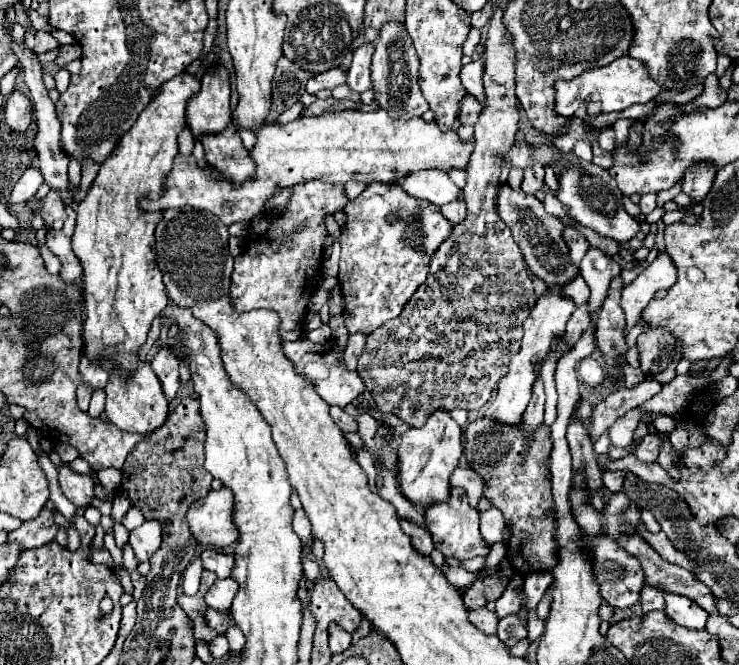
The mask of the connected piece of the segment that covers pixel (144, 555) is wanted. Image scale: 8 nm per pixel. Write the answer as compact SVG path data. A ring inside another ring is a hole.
M146 520L140 528L130 532L130 546L140 562L150 560L154 550L162 544L162 524L154 520Z

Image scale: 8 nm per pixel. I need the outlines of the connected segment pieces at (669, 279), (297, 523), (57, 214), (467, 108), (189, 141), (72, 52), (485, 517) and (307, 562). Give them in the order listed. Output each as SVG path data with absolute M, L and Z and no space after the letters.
M668 254L658 256L648 268L644 268L634 282L622 288L622 300L620 306L626 314L626 326L624 334L636 326L636 322L642 316L642 310L648 306L648 302L654 298L654 294L660 288L670 288L676 282L676 268Z
M300 508L296 510L294 514L294 532L298 534L298 538L302 540L304 546L310 546L314 542L312 538L312 526L310 526L310 520L306 518L306 512Z
M50 190L46 194L46 198L42 200L42 208L38 212L44 220L44 224L50 228L50 230L60 230L62 224L64 224L64 218L66 218L66 212L64 212L64 202L56 196L54 190Z
M466 94L460 102L460 126L466 126L466 124L474 124L478 120L478 110L480 110L480 102L476 96L472 94Z
M184 128L184 132L178 136L178 142L180 142L180 154L190 156L192 150L194 150L194 138L192 138L188 128Z
M74 42L74 44L68 44L68 46L60 46L56 64L58 64L58 66L64 66L64 64L68 64L68 62L72 62L72 60L78 60L80 54L82 54L82 50L80 50L80 44L76 44L76 42Z
M490 508L489 510L486 510L484 512L480 512L480 532L484 538L484 540L489 544L495 544L496 542L502 542L502 531L505 526L505 521L502 515L502 512L500 510L492 510L497 508Z
M302 554L302 564L304 564L304 578L314 582L320 578L320 566L316 560L312 560L308 554Z

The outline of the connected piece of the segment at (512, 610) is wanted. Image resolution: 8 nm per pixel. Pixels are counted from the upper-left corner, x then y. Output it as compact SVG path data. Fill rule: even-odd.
M508 586L504 590L504 594L496 600L496 616L498 618L504 618L504 616L510 616L510 614L516 614L520 610L520 598L516 594L516 586Z

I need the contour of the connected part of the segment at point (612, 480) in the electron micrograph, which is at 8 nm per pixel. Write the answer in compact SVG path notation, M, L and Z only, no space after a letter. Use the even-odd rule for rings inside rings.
M604 472L604 484L608 490L622 490L622 480L624 480L624 474L622 472Z

